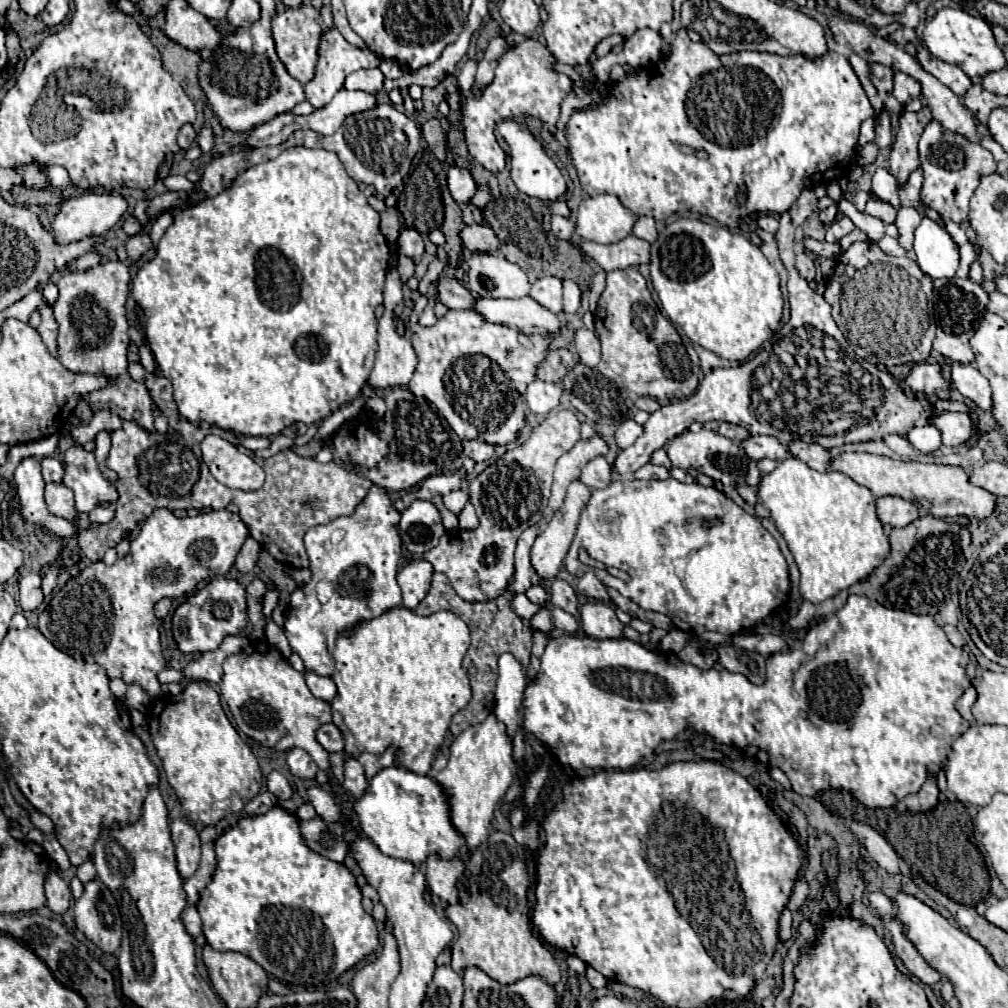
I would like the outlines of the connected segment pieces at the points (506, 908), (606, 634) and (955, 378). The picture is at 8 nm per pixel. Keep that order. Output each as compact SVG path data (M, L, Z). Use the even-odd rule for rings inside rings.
M494 830L472 854L466 864L466 872L458 882L462 904L448 906L444 910L446 918L458 928L458 940L450 947L453 970L460 972L466 966L476 966L502 984L514 984L526 976L540 976L550 986L558 984L558 964L548 948L532 936L530 910L526 902L528 884L530 878L524 848L510 834Z
M586 602L580 608L580 622L588 636L598 640L620 638L622 624L616 618L616 610L604 602Z
M952 362L950 364L950 378L952 386L964 396L970 398L974 404L978 404L982 410L992 410L992 400L990 400L990 384L986 378L978 372L978 368L970 364L960 364Z

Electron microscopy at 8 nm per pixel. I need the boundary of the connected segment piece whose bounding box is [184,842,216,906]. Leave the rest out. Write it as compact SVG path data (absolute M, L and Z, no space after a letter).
M206 842L206 844L202 844L202 862L200 862L200 868L196 870L194 876L184 880L184 890L186 890L190 906L194 906L198 902L200 892L206 888L206 884L210 882L210 878L214 874L214 868L216 868L214 842Z

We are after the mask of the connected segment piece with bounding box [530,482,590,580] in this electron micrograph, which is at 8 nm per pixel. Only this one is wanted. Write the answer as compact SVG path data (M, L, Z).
M572 482L570 488L568 488L568 494L566 494L566 500L564 500L562 508L552 516L552 520L550 520L548 526L546 526L546 530L536 538L536 542L534 542L534 546L532 546L532 552L530 552L530 558L532 558L534 570L538 572L540 578L552 580L552 578L560 572L562 562L564 562L564 558L566 558L566 552L568 552L568 548L570 548L570 542L572 542L572 538L574 538L574 534L576 534L578 518L580 518L580 514L582 514L582 510L584 510L588 498L590 498L588 488L586 488L582 482Z

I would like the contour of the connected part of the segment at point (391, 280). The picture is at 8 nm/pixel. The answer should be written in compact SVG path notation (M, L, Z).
M390 270L386 274L386 286L384 286L384 308L388 312L394 310L394 306L402 300L402 282L398 278L396 270Z

